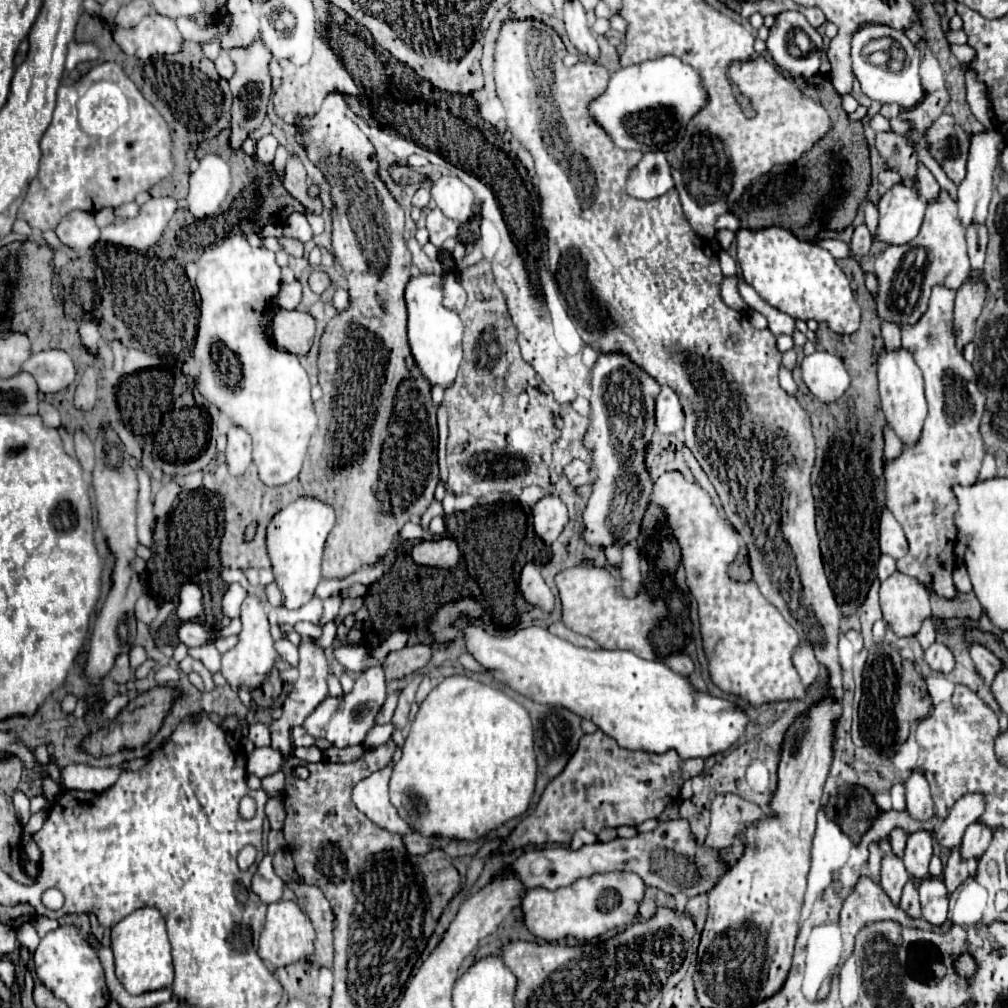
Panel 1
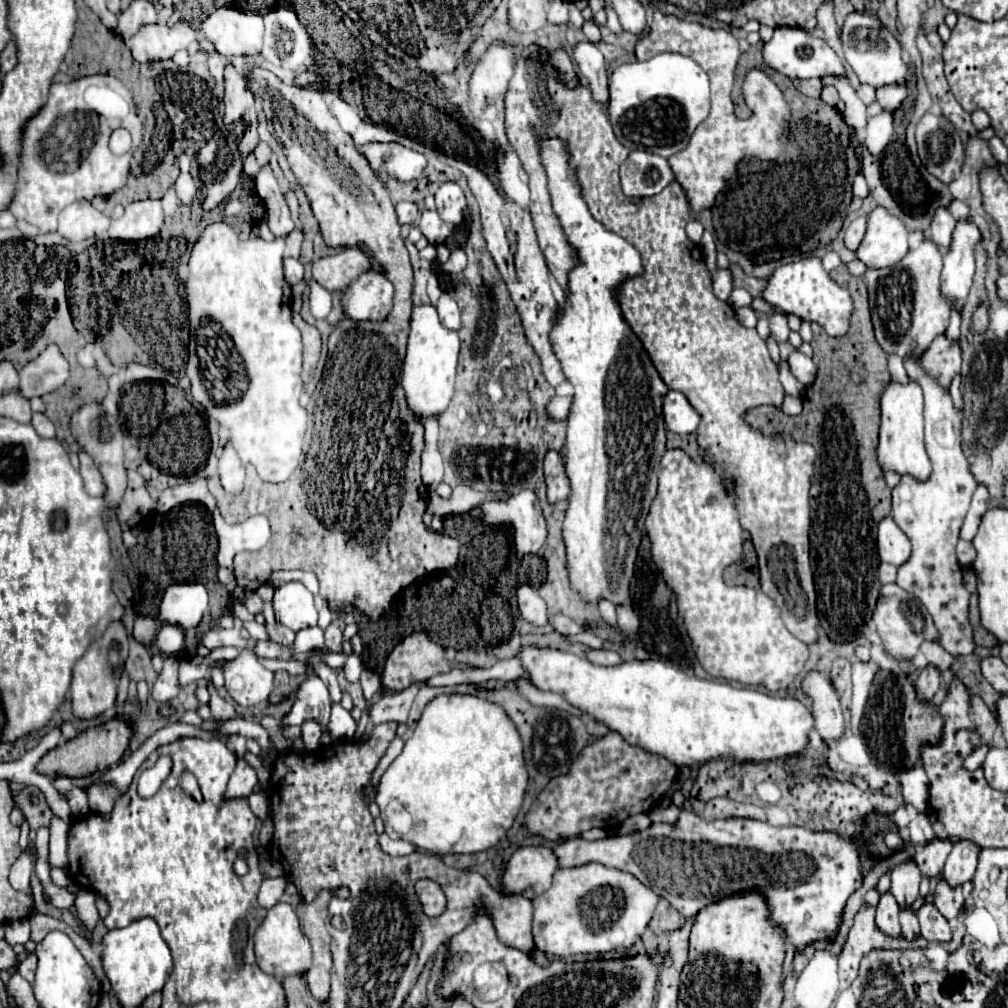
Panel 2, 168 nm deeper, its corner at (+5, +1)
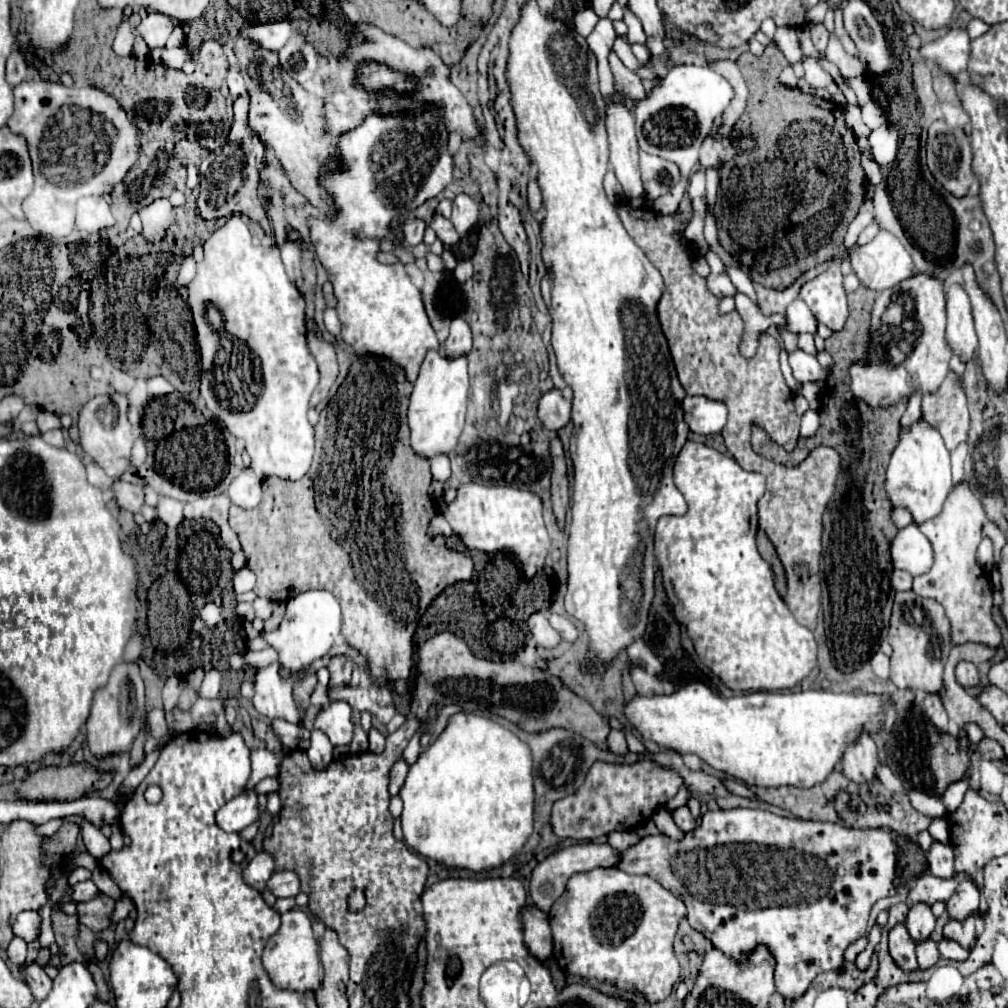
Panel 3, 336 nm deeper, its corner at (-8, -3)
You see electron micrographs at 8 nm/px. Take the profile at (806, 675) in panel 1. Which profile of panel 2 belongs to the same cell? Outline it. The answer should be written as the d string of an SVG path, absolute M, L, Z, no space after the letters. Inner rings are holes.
M811 671L803 679L803 691L813 699L811 711L815 717L815 729L821 739L825 743L841 739L845 733L845 719L841 713L839 697L829 679L817 671Z

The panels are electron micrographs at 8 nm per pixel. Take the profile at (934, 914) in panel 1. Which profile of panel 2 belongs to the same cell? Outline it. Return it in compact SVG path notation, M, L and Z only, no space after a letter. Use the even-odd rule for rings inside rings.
M925 903L919 909L919 923L921 923L921 937L927 941L951 941L951 929L947 919L931 905Z

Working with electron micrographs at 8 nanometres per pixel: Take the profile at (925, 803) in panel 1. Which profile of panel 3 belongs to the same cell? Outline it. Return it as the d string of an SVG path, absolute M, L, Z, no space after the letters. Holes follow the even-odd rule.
M932 841L926 859L928 859L930 873L936 877L952 877L956 873L954 871L954 853L952 853L950 845Z

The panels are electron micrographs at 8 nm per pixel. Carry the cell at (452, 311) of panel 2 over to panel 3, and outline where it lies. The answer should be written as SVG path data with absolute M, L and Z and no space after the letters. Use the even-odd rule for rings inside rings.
M456 315L452 319L450 335L448 335L446 343L444 343L444 351L450 357L458 357L458 355L468 353L470 347L472 347L472 331L470 331L470 325L464 321L462 315Z

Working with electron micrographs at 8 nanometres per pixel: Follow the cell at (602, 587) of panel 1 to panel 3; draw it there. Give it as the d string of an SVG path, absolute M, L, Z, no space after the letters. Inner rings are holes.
M550 615L550 623L552 623L552 627L560 633L560 637L562 637L564 641L574 643L574 641L578 639L578 629L576 629L576 625L574 625L568 617L562 617L562 615Z

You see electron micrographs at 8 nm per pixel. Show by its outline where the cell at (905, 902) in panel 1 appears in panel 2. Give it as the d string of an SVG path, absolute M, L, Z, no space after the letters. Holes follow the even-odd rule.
M901 911L899 915L901 919L901 929L903 929L903 937L913 941L919 937L919 923L917 923L917 915L913 911Z

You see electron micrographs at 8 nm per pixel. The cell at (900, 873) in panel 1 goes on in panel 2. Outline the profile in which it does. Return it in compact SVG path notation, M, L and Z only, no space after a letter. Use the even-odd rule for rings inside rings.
M885 893L881 895L881 901L877 905L877 927L881 933L891 935L891 937L901 937L901 927L899 927L899 907L893 899L893 895Z

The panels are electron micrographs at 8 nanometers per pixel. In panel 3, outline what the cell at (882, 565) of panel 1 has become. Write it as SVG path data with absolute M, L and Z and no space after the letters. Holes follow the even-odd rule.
M894 569L890 581L892 581L892 587L896 591L908 591L912 587L912 575L906 573L906 571L902 571L902 569Z

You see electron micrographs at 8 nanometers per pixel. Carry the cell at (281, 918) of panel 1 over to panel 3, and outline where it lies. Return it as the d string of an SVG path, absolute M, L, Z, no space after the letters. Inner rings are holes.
M290 909L282 915L282 925L278 933L272 935L264 947L262 963L274 985L280 989L316 991L320 987L324 975L322 961L318 955L318 945L310 927L310 919L302 909Z

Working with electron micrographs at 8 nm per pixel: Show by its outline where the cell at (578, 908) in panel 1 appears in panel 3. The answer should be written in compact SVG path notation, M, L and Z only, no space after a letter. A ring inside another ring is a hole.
M596 867L594 871L584 871L584 873L578 873L578 875L572 875L568 879L568 887L566 891L562 893L562 901L558 899L548 917L550 917L550 927L552 927L552 937L554 937L554 957L558 961L558 965L564 969L564 971L570 971L574 975L580 975L580 977L586 977L586 979L604 979L604 981L610 981L610 983L616 983L624 989L630 989L630 991L640 991L644 993L644 997L654 1003L654 1001L662 1001L666 999L670 993L672 993L672 987L678 983L680 979L680 967L678 967L678 959L674 955L674 949L672 949L672 941L674 941L674 935L676 935L676 929L678 929L678 921L686 915L686 907L682 903L682 899L678 899L676 895L672 895L670 891L666 891L658 881L654 881L652 877L648 875L628 875L620 869L614 869L614 867Z

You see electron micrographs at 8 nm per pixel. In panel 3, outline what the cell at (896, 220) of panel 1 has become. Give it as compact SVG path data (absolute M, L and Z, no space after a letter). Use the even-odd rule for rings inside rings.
M882 229L872 243L858 247L850 263L860 281L876 291L890 289L914 273L912 255L898 237L886 229Z

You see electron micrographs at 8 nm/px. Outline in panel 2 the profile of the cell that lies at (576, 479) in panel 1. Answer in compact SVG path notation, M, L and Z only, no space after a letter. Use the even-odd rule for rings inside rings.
M547 451L545 455L545 483L547 483L547 501L559 503L569 495L569 481L565 475L565 467L557 451Z

